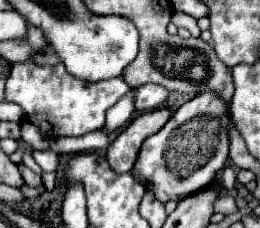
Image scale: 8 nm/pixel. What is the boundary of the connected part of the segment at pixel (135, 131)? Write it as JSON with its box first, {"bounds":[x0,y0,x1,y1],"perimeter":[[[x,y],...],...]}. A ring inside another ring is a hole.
{"bounds":[106,108,170,174],"perimeter":[[[160,108],[156,112],[144,112],[140,116],[136,116],[126,130],[108,146],[106,152],[106,160],[110,162],[112,170],[116,170],[118,174],[130,172],[136,158],[138,158],[138,150],[142,146],[142,142],[156,134],[170,118],[168,108]]]}

